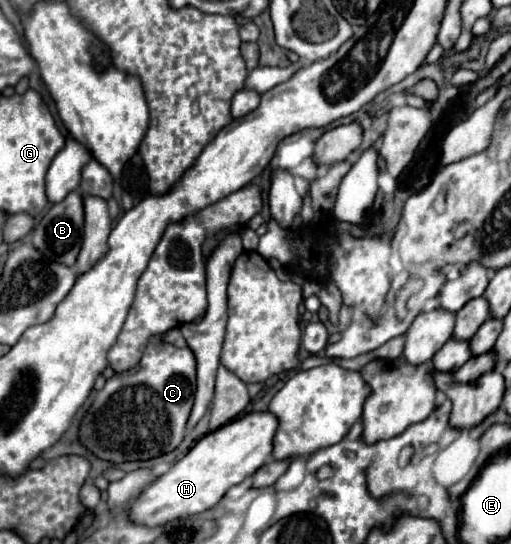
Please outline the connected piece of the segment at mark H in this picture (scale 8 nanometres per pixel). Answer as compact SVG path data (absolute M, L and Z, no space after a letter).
M249 412L241 418L235 418L231 420L229 424L217 428L215 432L209 432L207 436L203 436L191 450L185 458L181 458L177 464L171 466L171 470L163 476L159 476L131 506L131 520L137 522L137 524L145 524L145 526L161 526L161 524L167 524L169 520L175 520L175 518L185 518L185 516L191 516L191 514L199 514L199 512L205 512L209 510L211 506L215 506L223 496L225 492L243 482L247 476L253 476L273 454L273 438L275 438L275 432L277 432L277 426L279 426L279 420L275 414L271 412Z

